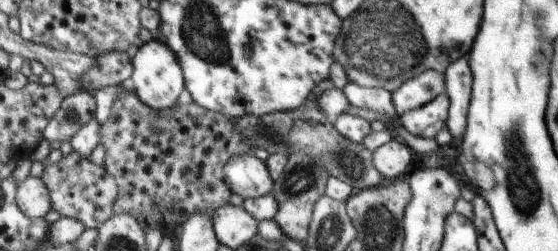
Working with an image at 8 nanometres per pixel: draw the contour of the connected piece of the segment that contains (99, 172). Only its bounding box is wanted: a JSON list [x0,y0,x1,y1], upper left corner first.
[41,151,118,228]

